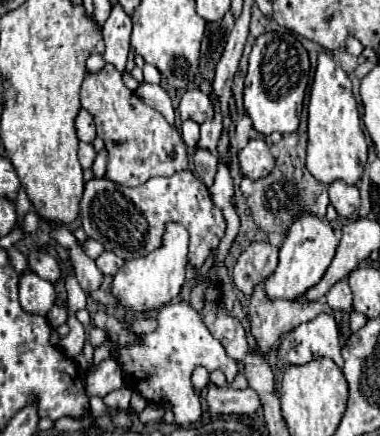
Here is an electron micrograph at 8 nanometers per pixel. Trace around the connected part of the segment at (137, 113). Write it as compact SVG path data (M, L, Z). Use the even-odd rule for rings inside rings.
M105 65L99 73L85 75L81 85L81 107L93 115L97 135L105 141L109 153L105 175L113 183L137 187L155 175L173 175L187 169L187 151L177 127L169 125L159 111L131 93L113 65Z

